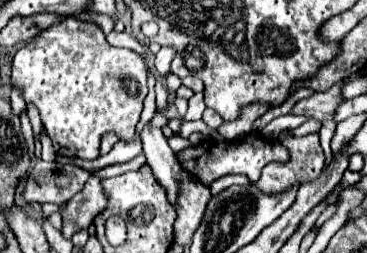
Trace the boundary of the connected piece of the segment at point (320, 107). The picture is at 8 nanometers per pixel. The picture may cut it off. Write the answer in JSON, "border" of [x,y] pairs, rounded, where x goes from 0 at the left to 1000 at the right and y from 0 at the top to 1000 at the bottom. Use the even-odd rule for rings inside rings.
{"border":[[[929,332],[907,340],[907,348],[891,356],[891,364],[858,364],[853,379],[815,395],[815,403],[798,419],[798,435],[793,435],[793,451],[837,451],[837,458],[880,482],[880,506],[869,514],[869,545],[875,545],[875,577],[880,577],[886,613],[883,668],[905,632],[896,561],[902,561],[907,522],[913,522],[913,498],[918,498],[918,490],[907,482],[907,451],[913,451],[913,427],[918,427],[924,403],[929,403],[924,348],[929,348]]]}

